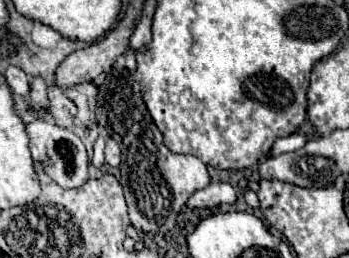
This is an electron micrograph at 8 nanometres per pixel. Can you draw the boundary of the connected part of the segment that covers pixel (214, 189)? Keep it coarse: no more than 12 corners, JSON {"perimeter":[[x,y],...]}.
{"perimeter":[[211,183],[191,195],[187,209],[235,205],[229,183]]}

